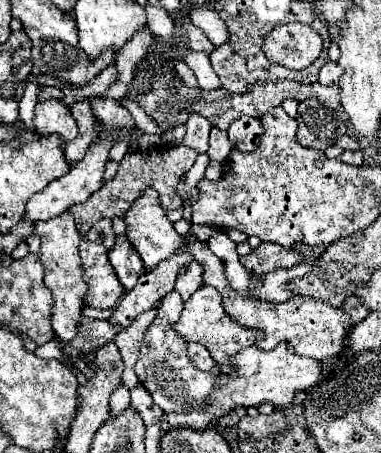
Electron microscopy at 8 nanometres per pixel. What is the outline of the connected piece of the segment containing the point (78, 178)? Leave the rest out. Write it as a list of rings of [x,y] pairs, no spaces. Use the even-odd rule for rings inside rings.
[[[119,132],[117,134],[107,134],[107,136],[101,136],[99,142],[91,144],[87,154],[83,156],[81,162],[75,162],[75,166],[69,166],[69,172],[53,182],[49,182],[45,186],[45,190],[41,190],[39,194],[31,196],[29,202],[27,202],[27,214],[23,214],[23,220],[27,222],[39,222],[39,220],[49,220],[49,218],[55,218],[59,214],[63,214],[65,210],[69,210],[71,206],[79,204],[79,202],[85,202],[95,190],[101,188],[101,178],[103,178],[103,170],[105,170],[105,164],[109,160],[109,150],[111,146],[115,144]]]

